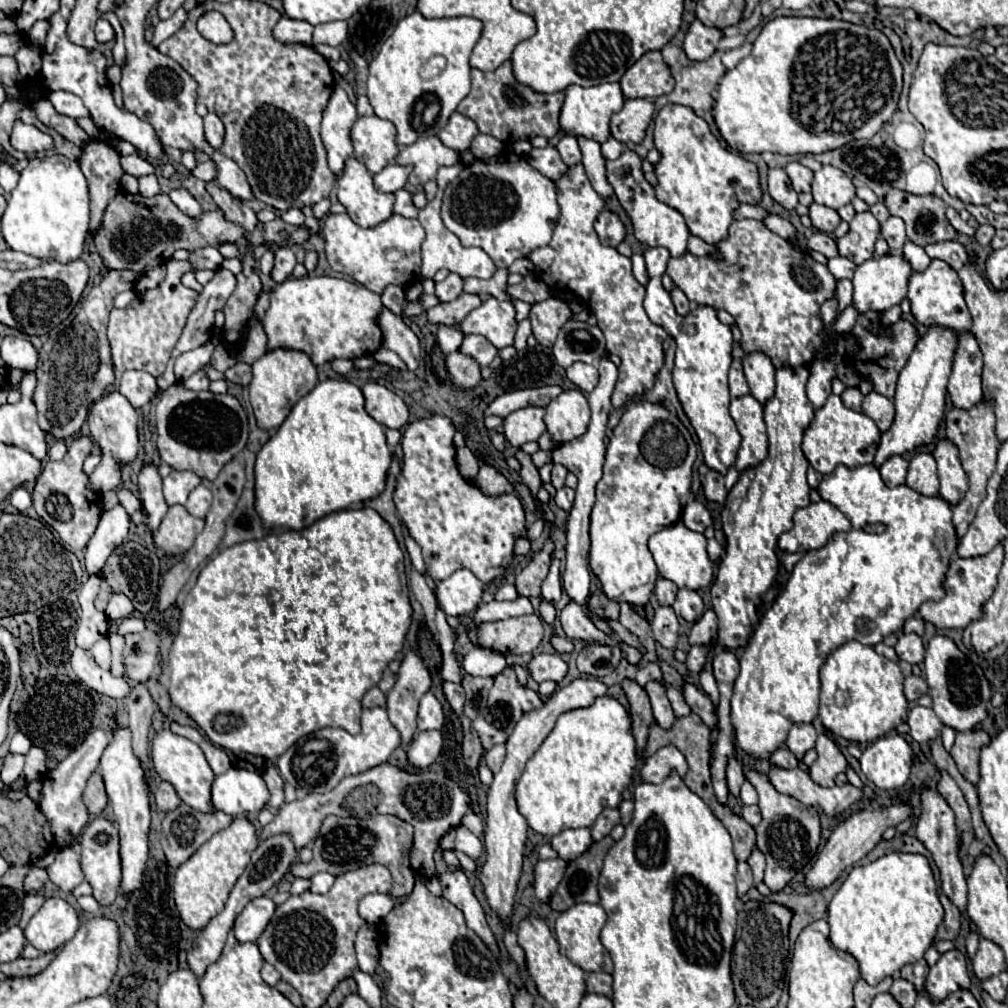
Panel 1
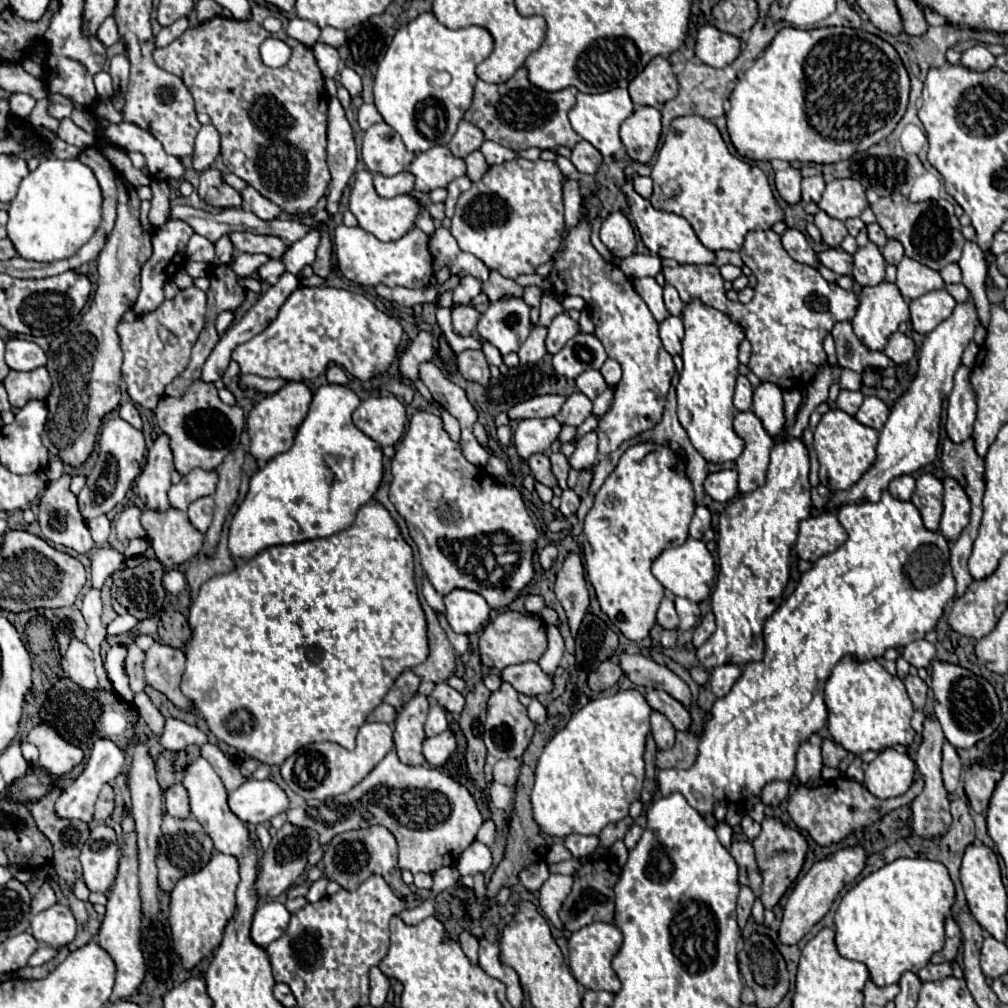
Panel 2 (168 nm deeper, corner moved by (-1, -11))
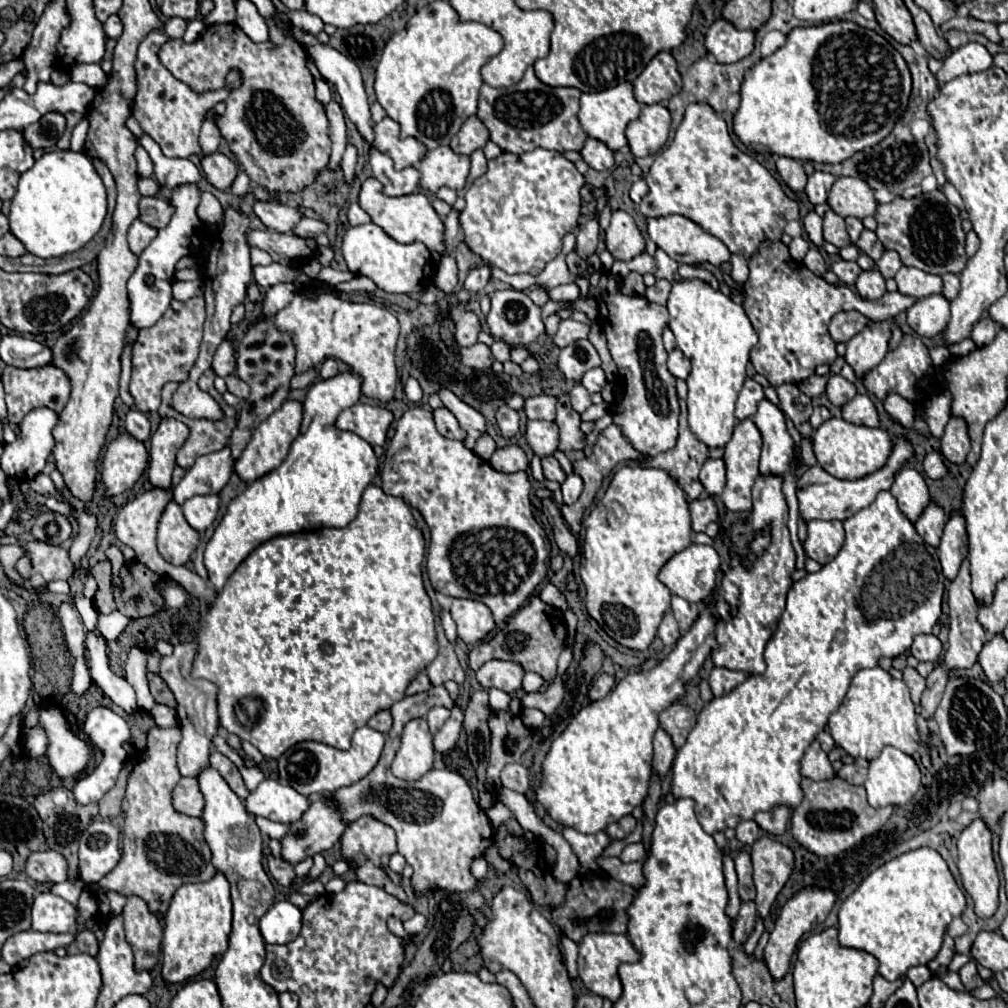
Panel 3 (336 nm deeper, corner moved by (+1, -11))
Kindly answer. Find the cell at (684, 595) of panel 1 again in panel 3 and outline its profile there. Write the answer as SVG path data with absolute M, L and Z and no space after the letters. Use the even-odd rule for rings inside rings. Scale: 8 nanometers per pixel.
M673 596L671 598L671 610L679 622L679 628L681 632L687 632L691 628L691 624L697 620L699 616L699 608L697 604L689 604L687 600L679 598L679 596Z

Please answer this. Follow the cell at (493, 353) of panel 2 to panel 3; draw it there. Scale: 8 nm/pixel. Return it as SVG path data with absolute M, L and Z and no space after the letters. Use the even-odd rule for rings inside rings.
M495 340L495 344L491 346L491 352L493 352L495 360L499 360L499 362L507 362L509 360L509 350L511 348L505 342L501 342L501 340Z

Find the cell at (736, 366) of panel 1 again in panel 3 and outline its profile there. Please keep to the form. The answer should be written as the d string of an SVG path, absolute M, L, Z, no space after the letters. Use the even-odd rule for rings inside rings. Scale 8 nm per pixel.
M745 380L743 390L741 390L739 398L737 398L737 406L735 406L735 416L737 416L737 420L745 420L745 418L755 416L757 406L759 406L759 402L761 402L763 398L765 398L763 388L761 388L755 380Z

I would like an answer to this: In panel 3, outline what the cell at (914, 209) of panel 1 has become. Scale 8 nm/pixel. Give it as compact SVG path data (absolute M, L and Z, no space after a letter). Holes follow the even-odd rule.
M941 190L923 192L911 200L897 198L881 204L875 214L877 238L885 250L895 250L905 266L919 268L929 274L961 274L967 264L965 232L961 228L959 210L945 198Z

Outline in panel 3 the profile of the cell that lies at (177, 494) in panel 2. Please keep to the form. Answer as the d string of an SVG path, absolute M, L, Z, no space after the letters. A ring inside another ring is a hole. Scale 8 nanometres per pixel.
M229 446L197 458L197 462L187 470L185 478L173 486L173 496L177 504L197 494L219 494L233 474L233 456Z

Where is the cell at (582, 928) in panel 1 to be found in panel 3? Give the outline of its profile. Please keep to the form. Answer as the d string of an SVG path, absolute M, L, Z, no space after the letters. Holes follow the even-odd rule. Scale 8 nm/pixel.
M587 934L579 942L579 978L593 994L615 1002L623 994L621 980L617 974L619 964L637 962L639 958L641 958L641 954L635 950L635 946L631 944L631 940L625 934Z

